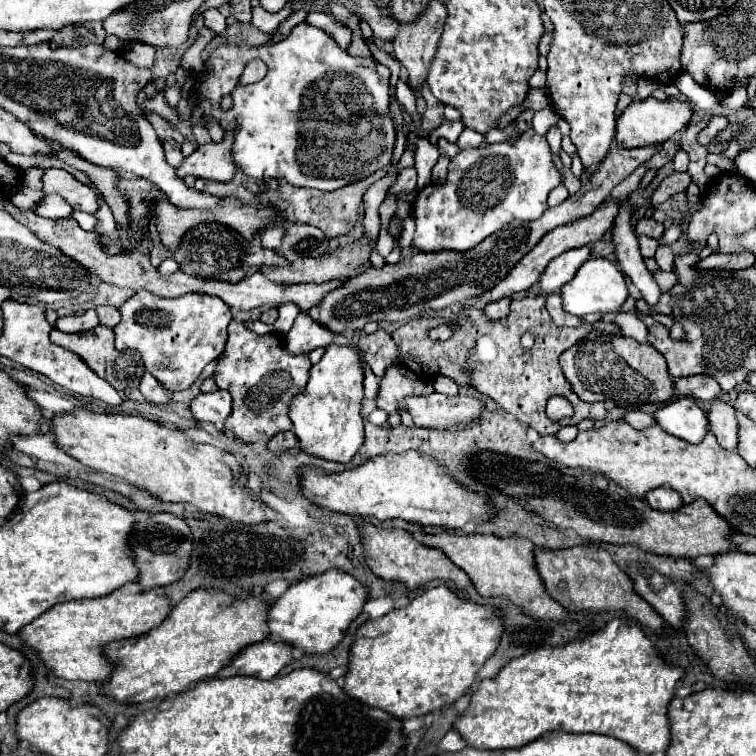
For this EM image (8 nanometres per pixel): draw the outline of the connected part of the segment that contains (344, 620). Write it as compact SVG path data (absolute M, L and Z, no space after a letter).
M330 570L292 584L278 600L268 606L270 638L300 648L306 654L330 652L348 630L350 622L360 614L366 602L366 588L350 574Z

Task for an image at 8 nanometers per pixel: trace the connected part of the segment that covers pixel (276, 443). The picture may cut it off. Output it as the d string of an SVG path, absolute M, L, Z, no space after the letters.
M280 432L278 436L272 436L268 440L268 448L272 452L280 452L280 450L286 450L286 448L294 448L298 444L296 436L292 432Z

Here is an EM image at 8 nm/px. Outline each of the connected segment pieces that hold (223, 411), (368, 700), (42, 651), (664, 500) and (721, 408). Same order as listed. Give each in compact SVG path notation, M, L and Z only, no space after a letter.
M216 390L208 394L198 394L190 404L192 416L198 422L224 424L224 420L232 412L232 396L228 390Z
M436 586L414 598L408 606L396 608L382 618L368 620L356 630L350 646L350 662L342 690L370 708L380 708L400 720L426 716L448 702L458 700L474 682L474 674L494 654L502 634L502 618L492 606L458 598L448 586Z
M128 582L118 590L86 600L70 600L52 606L48 612L26 624L18 636L24 646L36 652L42 664L58 678L100 682L110 674L110 664L102 658L102 646L112 640L140 636L156 628L172 610L162 590L142 590L136 582Z
M660 486L658 490L650 490L650 494L646 494L646 502L662 512L676 512L684 506L682 496L678 496L676 490L670 490L670 486Z
M718 400L708 410L710 418L710 432L718 438L720 446L726 450L738 448L738 418L730 404Z

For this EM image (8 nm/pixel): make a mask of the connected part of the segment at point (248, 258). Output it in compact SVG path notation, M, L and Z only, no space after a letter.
M150 218L150 236L154 242L152 256L158 256L160 260L164 258L174 258L180 264L180 270L198 278L198 280L224 280L224 282L240 282L244 276L250 276L254 272L260 272L262 266L278 266L278 264L288 264L284 256L280 256L276 250L266 250L260 244L260 232L256 232L250 240L246 240L242 234L232 230L230 226L224 226L220 222L204 222L194 228L190 228L176 250L166 248L160 242L156 222Z

